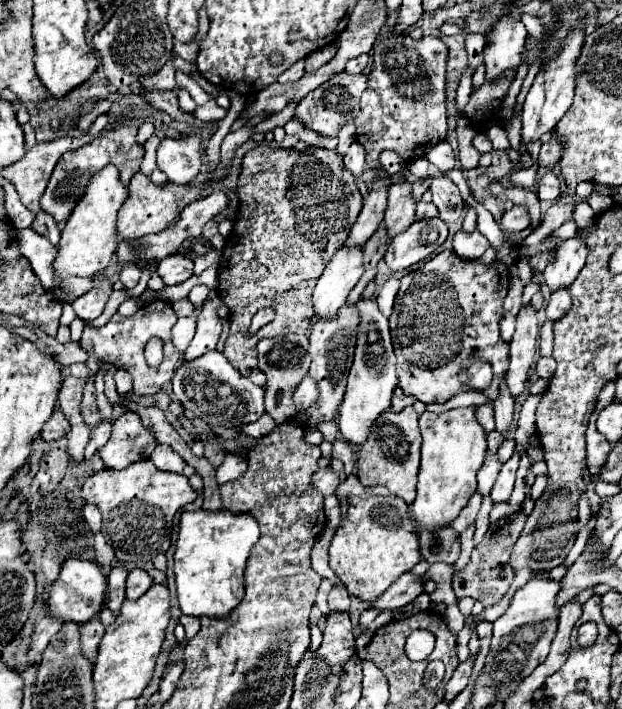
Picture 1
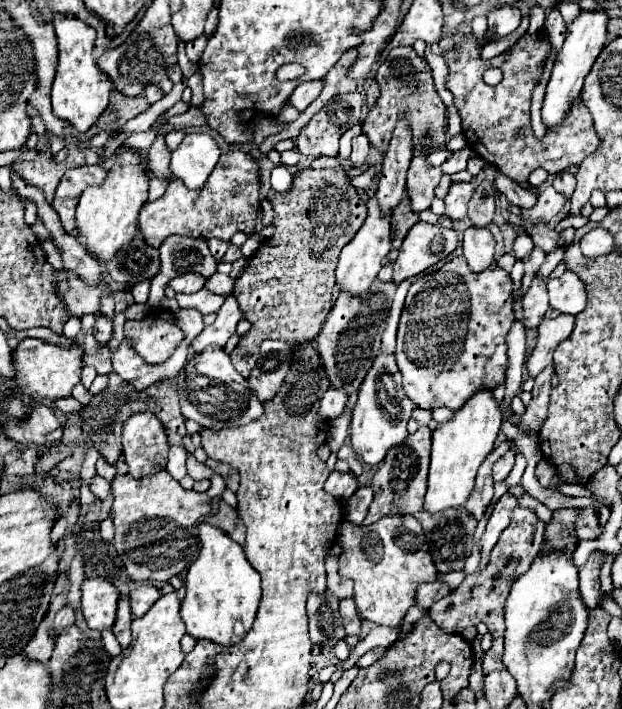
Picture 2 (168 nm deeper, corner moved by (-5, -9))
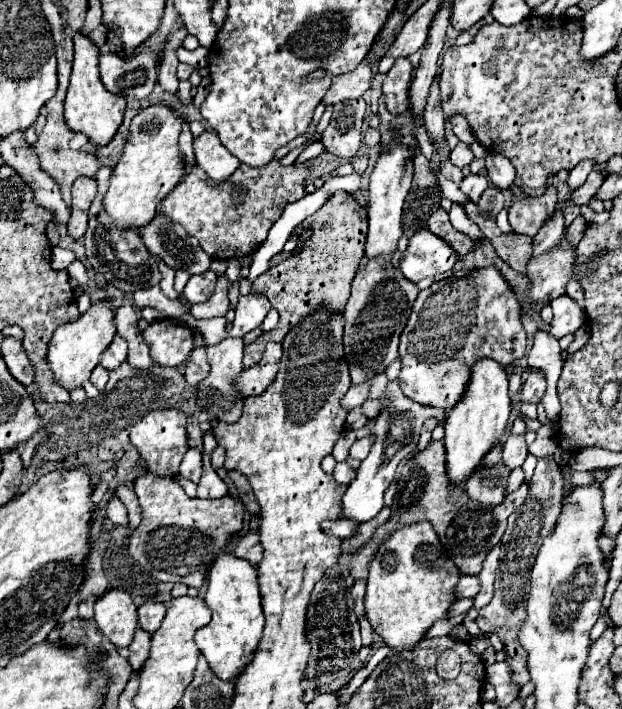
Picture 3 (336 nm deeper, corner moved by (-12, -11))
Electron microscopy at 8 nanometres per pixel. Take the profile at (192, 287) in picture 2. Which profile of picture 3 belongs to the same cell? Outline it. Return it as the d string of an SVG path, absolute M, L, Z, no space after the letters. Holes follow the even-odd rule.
M208 270L208 272L204 272L204 274L198 274L198 276L192 276L192 278L188 280L188 284L186 284L186 288L184 288L182 294L186 296L186 300L188 300L190 304L206 302L206 300L212 296L212 292L214 292L216 280L218 280L218 276L216 276L212 270Z

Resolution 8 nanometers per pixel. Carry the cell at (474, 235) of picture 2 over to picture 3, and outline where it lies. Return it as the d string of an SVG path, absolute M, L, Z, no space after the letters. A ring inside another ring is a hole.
M452 204L452 210L450 210L450 222L452 222L452 226L454 226L456 230L460 230L460 232L466 234L466 236L470 236L472 240L482 238L480 228L466 216L466 212L464 212L464 208L462 208L460 204Z

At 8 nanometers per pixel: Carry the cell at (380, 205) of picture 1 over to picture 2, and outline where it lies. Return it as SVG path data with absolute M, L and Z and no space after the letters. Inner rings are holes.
M397 126L397 130L393 130L393 142L389 142L389 150L385 152L377 184L377 198L385 212L391 212L405 192L405 174L411 158L413 142L409 138L409 126Z

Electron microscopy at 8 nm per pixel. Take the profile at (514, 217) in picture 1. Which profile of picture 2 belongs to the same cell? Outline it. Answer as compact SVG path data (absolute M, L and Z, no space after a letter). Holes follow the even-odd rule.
M547 186L539 198L537 204L529 210L523 210L523 218L525 222L539 222L539 220L551 220L567 202L569 198L565 198L561 192L557 192L553 186Z

